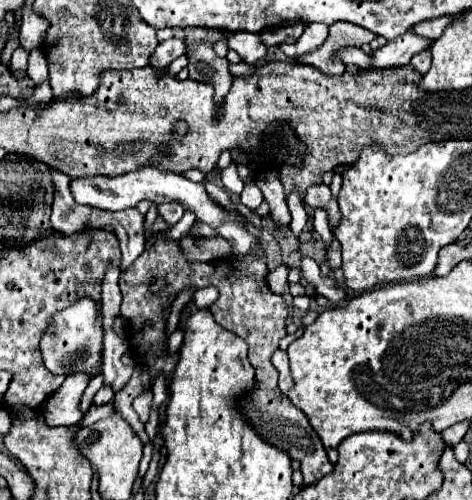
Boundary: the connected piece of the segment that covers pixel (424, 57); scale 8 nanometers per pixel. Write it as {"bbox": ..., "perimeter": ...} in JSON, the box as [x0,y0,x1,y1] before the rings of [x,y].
{"bbox":[411,50,431,74],"perimeter":[[[425,50],[425,52],[417,54],[417,56],[413,56],[413,58],[411,58],[411,64],[415,66],[417,72],[425,74],[425,72],[431,68],[431,54],[429,54],[429,50]]]}

